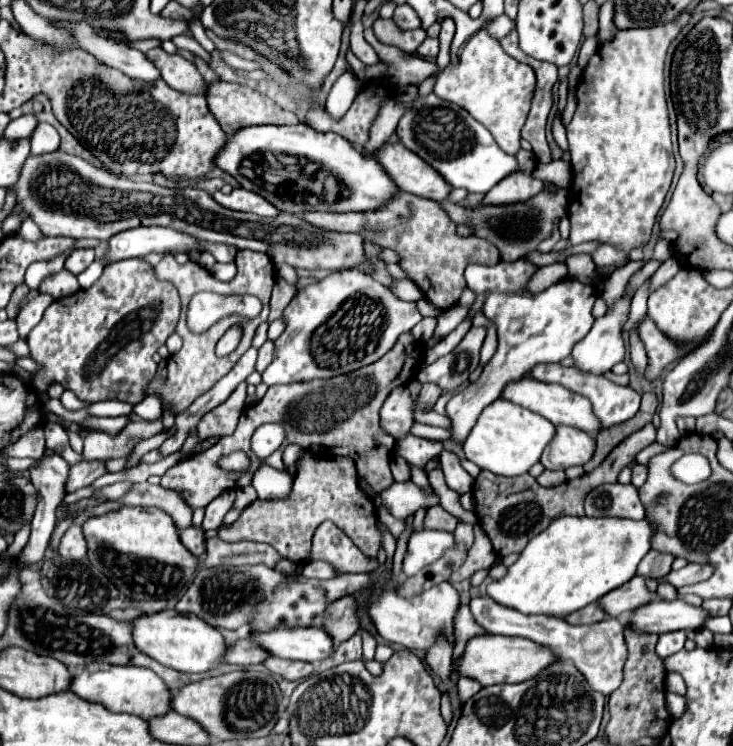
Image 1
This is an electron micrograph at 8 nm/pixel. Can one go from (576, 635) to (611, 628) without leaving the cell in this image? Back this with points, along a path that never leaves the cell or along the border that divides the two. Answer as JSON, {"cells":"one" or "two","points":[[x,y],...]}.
{"cells":"one","points":[[593,628]]}

